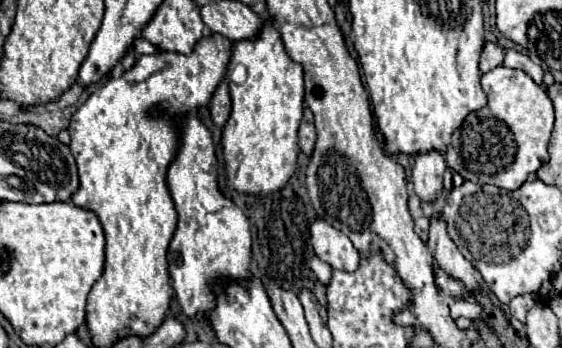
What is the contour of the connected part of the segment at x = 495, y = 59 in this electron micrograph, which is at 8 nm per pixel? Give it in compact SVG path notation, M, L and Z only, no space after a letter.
M485 43L485 49L483 49L481 61L479 61L479 71L487 73L493 67L503 65L503 57L505 57L505 51L501 47L497 47L495 43Z

